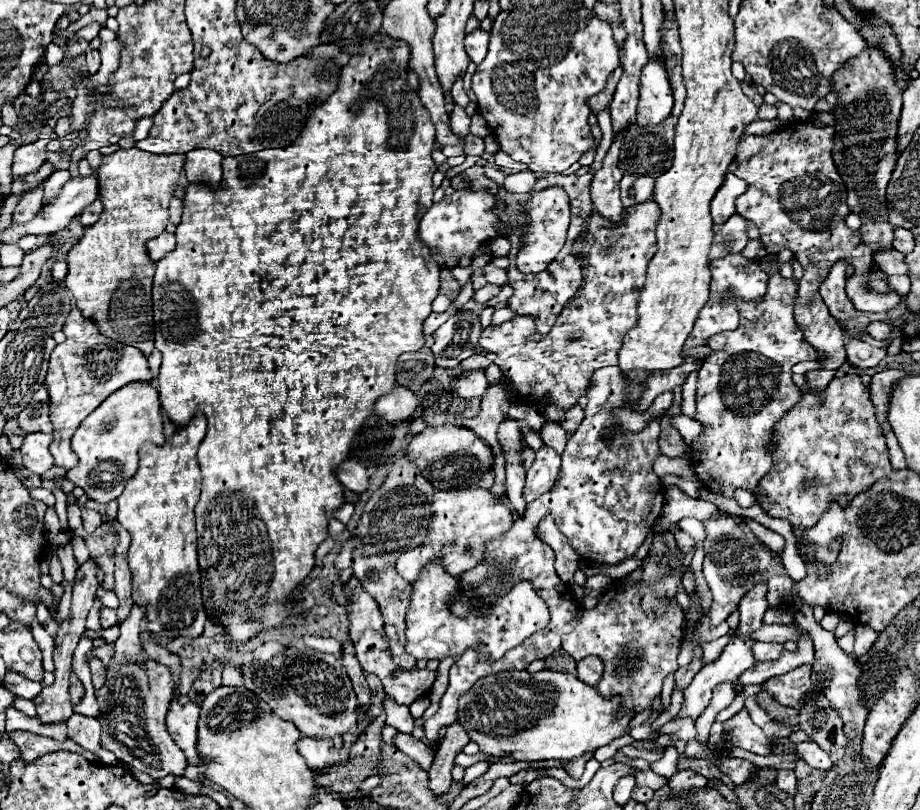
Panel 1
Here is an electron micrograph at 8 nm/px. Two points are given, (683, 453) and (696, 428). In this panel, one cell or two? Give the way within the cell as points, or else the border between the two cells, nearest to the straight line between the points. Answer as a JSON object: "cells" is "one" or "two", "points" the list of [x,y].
{"cells":"two","points":[[682,414],[672,419],[672,425],[678,429],[684,441],[692,446]]}

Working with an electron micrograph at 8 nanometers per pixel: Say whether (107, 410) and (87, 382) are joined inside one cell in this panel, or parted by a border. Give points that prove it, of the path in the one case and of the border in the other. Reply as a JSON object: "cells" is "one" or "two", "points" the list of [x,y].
{"cells":"two","points":[[75,433],[80,423],[83,423],[106,397],[115,393],[116,389],[121,389],[128,383],[136,382]]}

